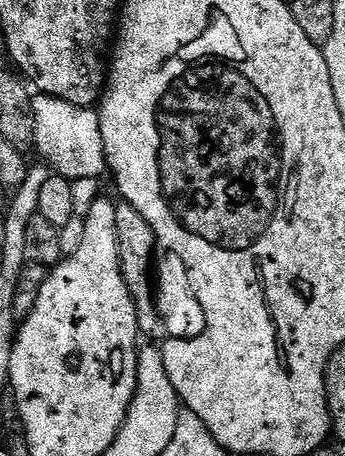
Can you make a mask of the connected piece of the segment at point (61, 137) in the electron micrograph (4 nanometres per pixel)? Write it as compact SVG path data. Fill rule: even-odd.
M37 93L33 95L33 116L35 147L45 154L44 162L56 174L64 175L70 181L97 179L106 174L101 116L93 107L76 107L62 99Z

